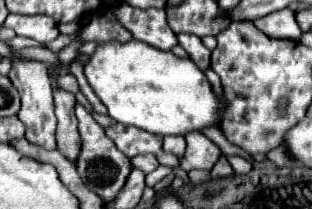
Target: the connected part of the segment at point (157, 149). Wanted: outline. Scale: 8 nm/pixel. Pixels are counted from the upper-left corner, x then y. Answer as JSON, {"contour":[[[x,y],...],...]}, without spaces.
{"contour":[[[113,123],[105,129],[105,135],[109,139],[113,139],[113,143],[127,155],[127,157],[135,157],[141,153],[153,153],[161,165],[171,165],[178,177],[182,178],[185,185],[190,184],[187,172],[179,169],[179,159],[175,155],[163,153],[161,143],[163,137],[157,137],[153,133],[145,133],[145,129],[133,129],[133,127],[125,127],[121,123]]]}

